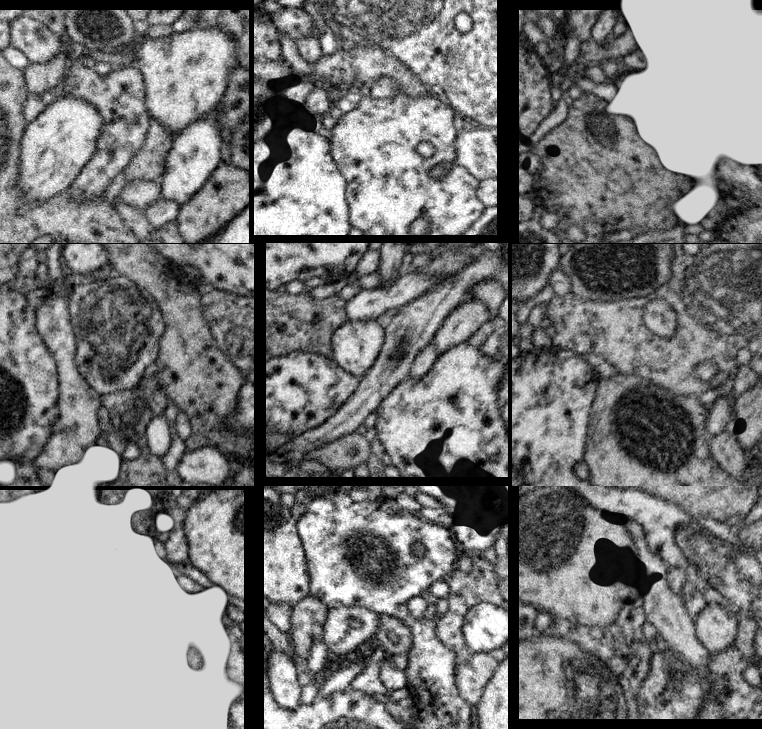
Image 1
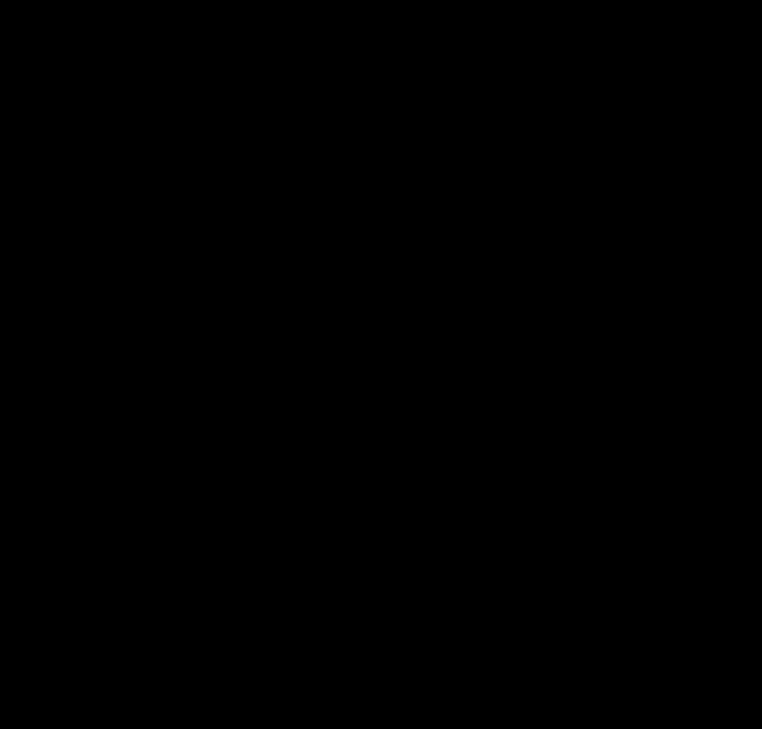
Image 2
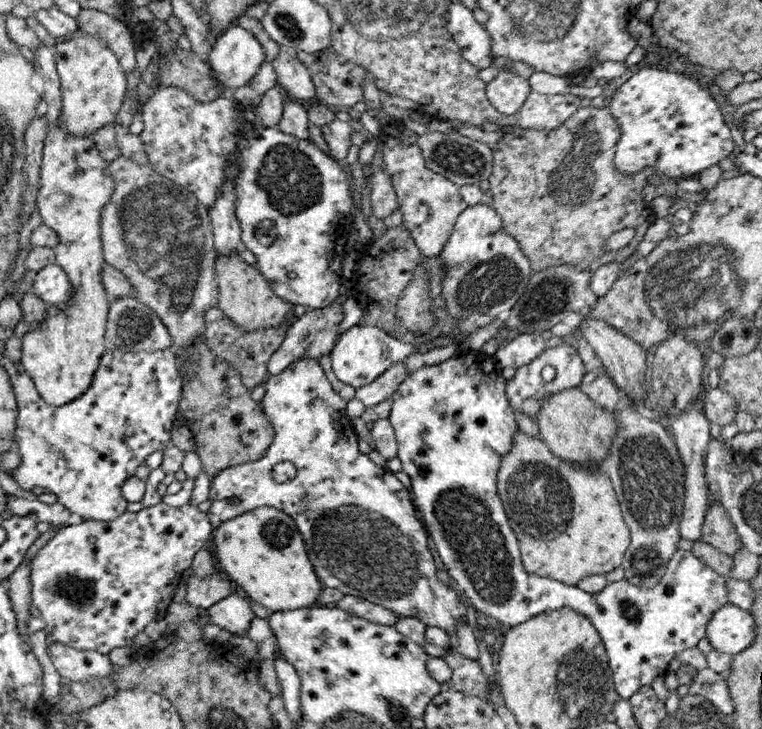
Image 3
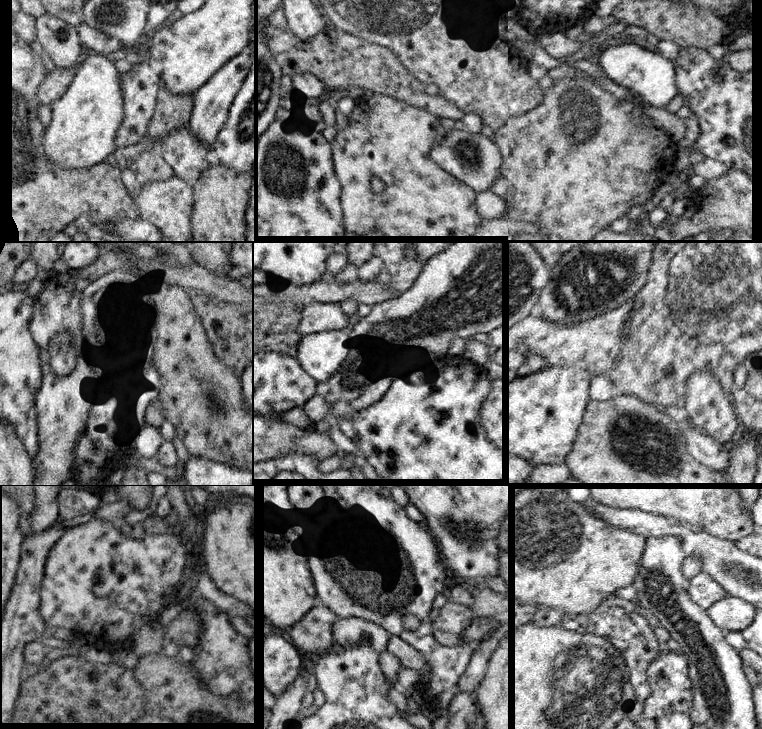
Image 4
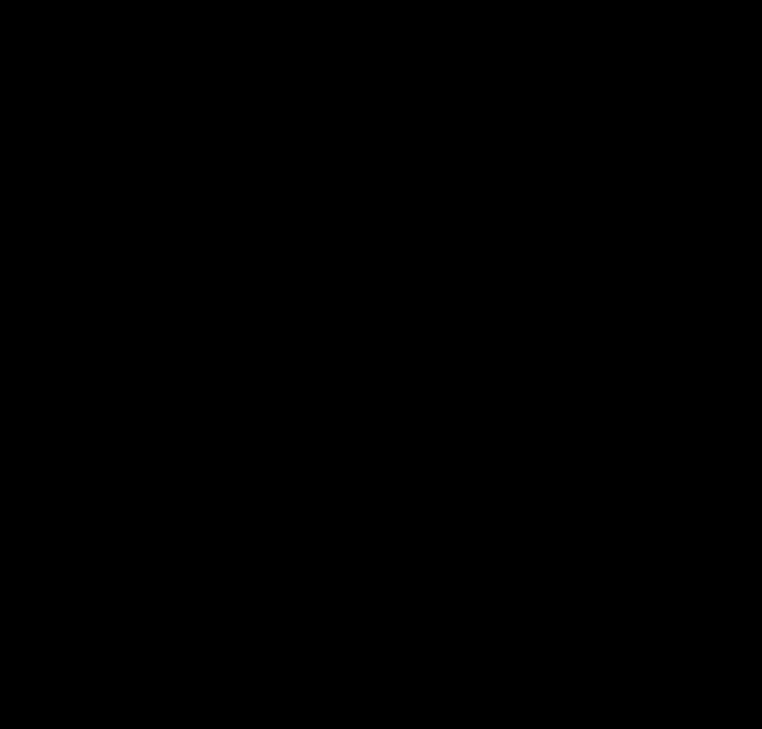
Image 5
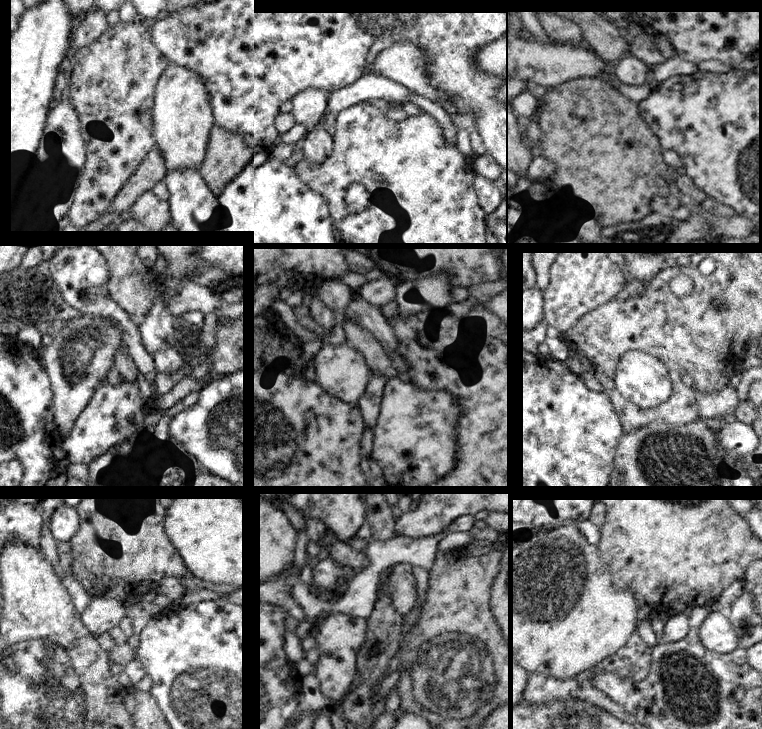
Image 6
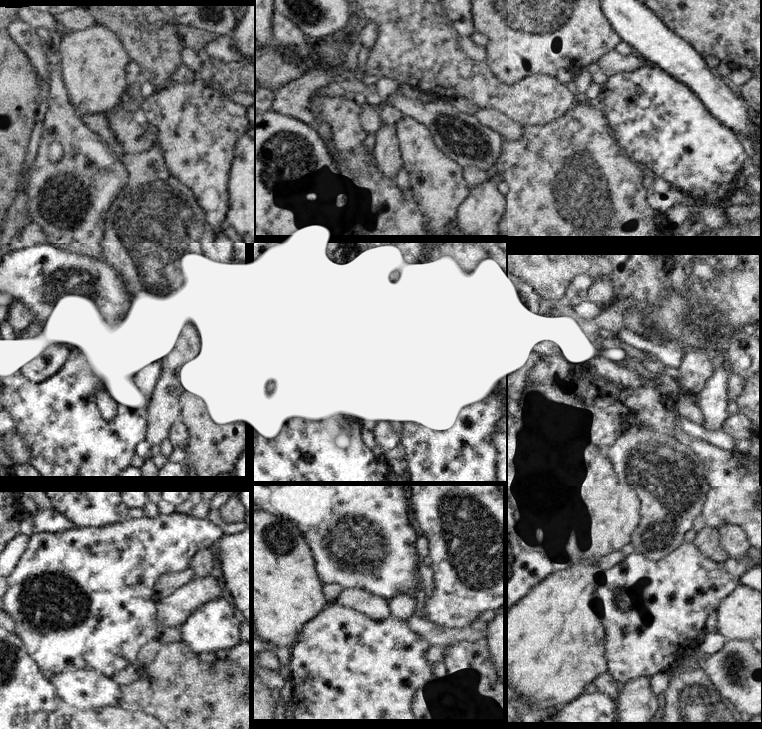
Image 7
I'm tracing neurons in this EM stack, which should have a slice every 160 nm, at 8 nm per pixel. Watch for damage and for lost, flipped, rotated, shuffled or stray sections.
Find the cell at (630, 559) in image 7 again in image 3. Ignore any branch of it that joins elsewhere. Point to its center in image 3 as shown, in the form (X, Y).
(452, 424)

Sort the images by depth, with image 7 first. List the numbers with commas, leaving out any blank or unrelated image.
7, 3, 4, 1, 6

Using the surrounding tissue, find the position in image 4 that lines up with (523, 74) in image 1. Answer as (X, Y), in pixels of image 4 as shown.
(506, 51)

